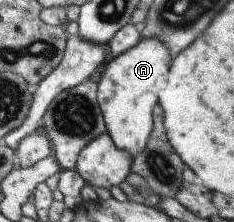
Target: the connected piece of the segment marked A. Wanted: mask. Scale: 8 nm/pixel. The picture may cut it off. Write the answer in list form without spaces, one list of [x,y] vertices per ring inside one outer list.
[[[144,37],[136,46],[108,62],[97,84],[97,101],[101,108],[107,133],[114,144],[127,150],[134,158],[147,145],[153,129],[153,112],[159,94],[166,86],[173,56],[171,50],[156,37]]]

